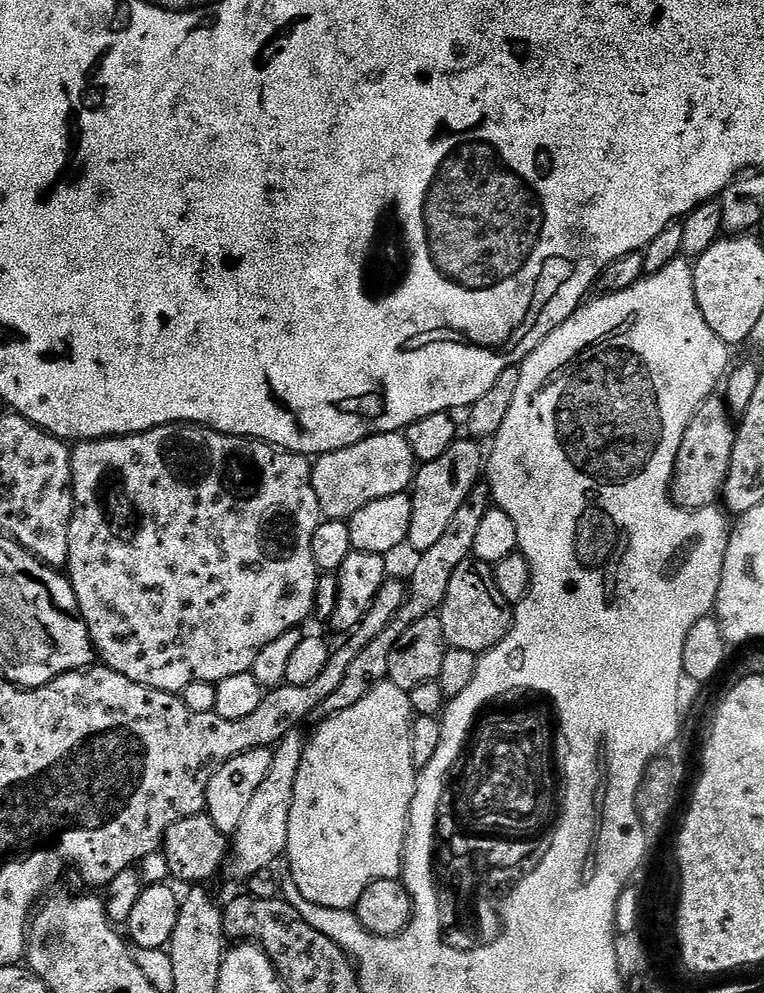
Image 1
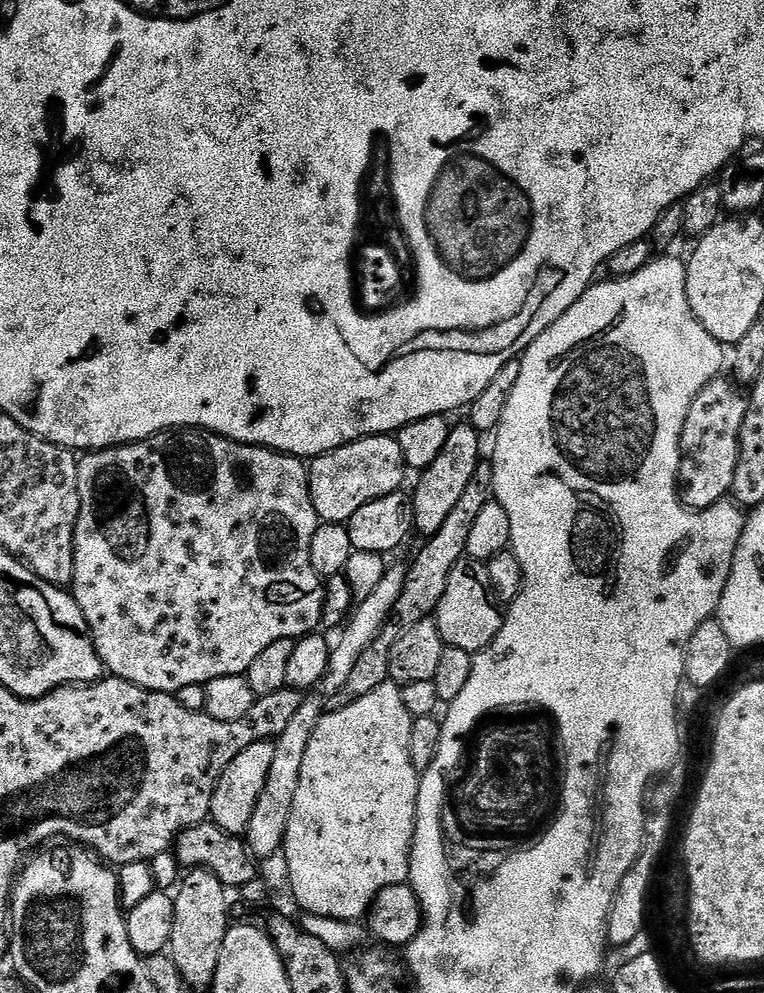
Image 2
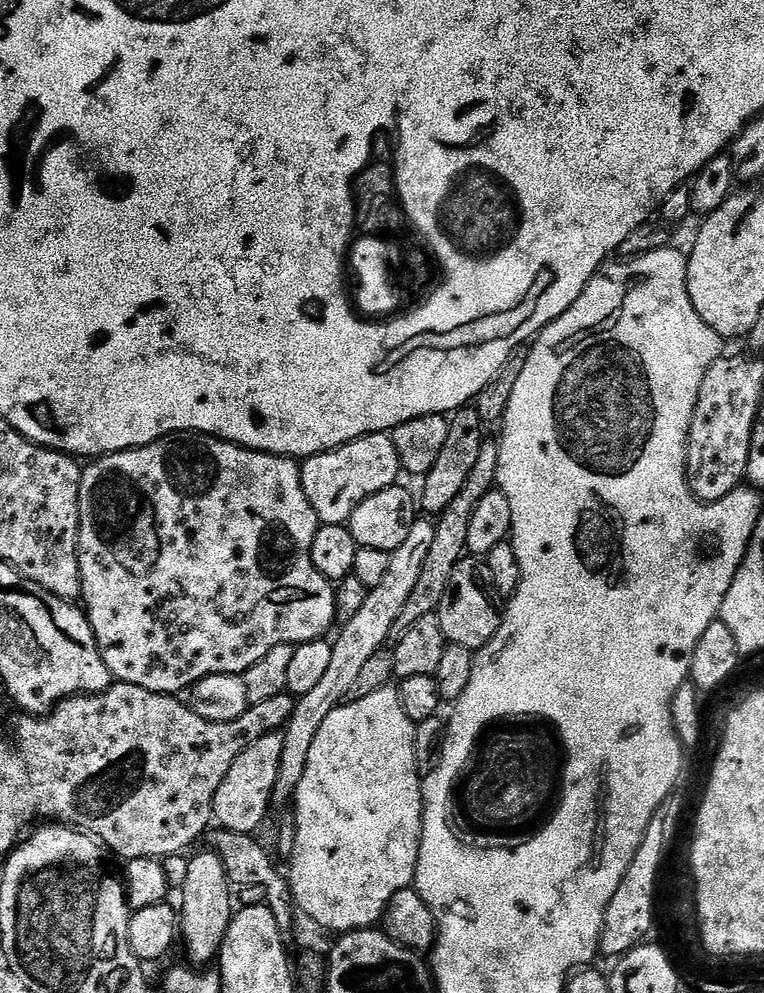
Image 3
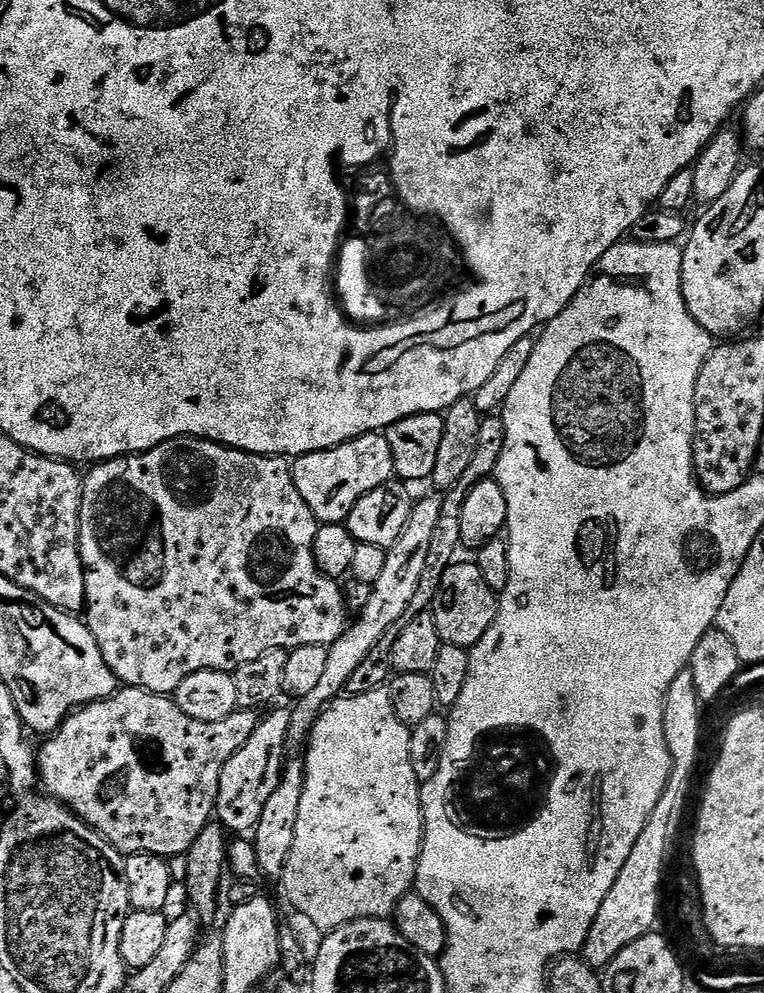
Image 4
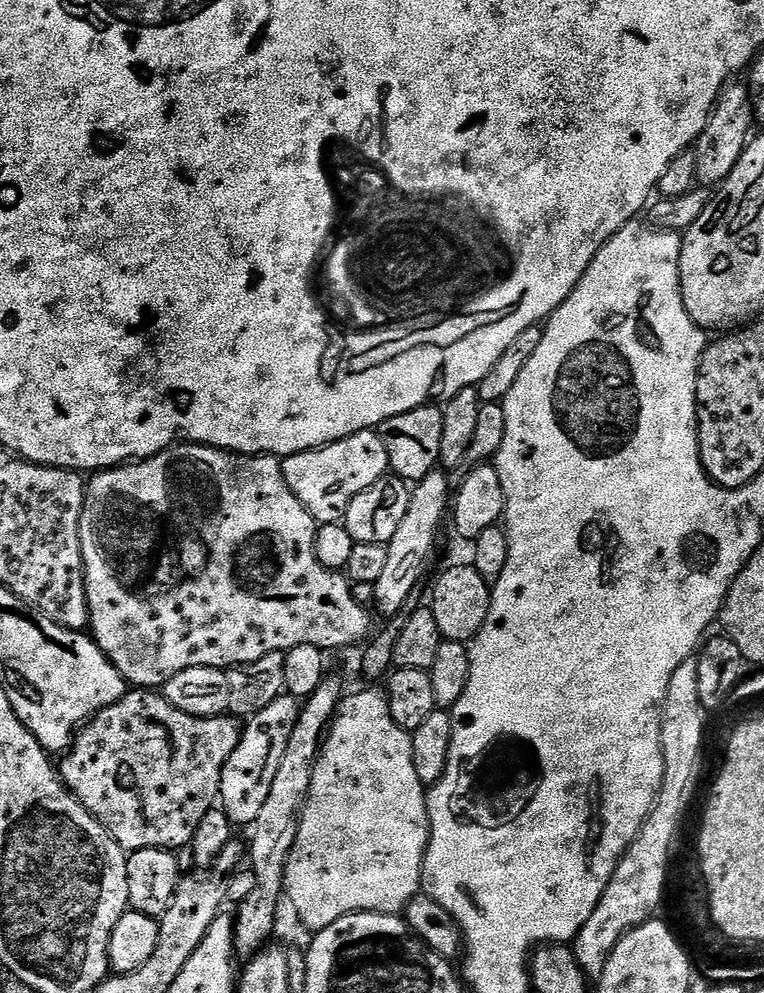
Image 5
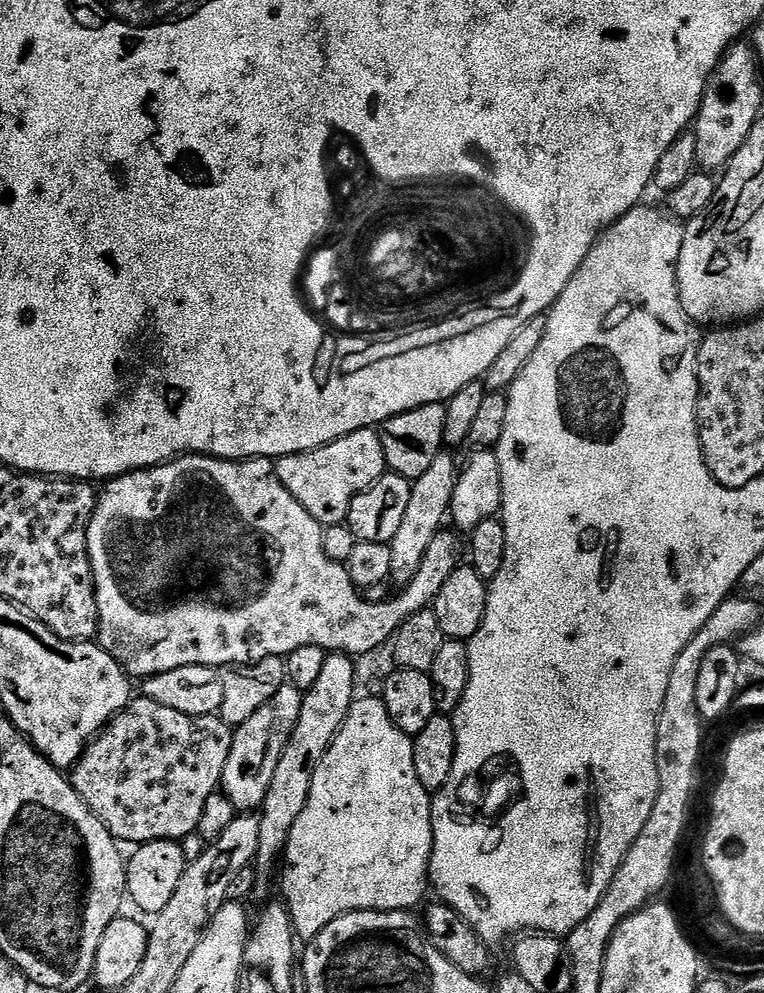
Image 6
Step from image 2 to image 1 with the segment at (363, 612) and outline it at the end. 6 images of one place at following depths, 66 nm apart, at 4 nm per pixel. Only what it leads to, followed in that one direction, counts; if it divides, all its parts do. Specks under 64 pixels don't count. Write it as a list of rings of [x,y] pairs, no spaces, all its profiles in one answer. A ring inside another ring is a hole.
[[[297,730],[286,734],[271,749],[270,770],[266,770],[266,778],[254,798],[250,807],[238,822],[238,830],[230,840],[230,868],[241,878],[258,874],[262,870],[272,868],[275,860],[288,851],[288,835],[290,834],[290,806],[294,802],[294,782],[298,782],[298,766],[302,766],[302,758],[306,747],[306,736]]]

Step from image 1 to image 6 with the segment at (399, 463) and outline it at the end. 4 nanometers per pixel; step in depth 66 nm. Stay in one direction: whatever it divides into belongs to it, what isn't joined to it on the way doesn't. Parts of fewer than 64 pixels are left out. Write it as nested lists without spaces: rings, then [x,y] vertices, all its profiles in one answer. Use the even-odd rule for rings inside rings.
[[[363,428],[362,430],[358,430],[357,432],[351,432],[350,434],[346,434],[342,438],[338,438],[334,442],[330,442],[326,446],[314,449],[313,452],[299,452],[298,454],[290,454],[289,456],[279,457],[279,459],[275,461],[275,465],[276,477],[280,479],[282,486],[284,486],[286,490],[290,492],[290,494],[294,494],[294,498],[298,498],[298,502],[302,502],[302,506],[306,509],[307,512],[309,512],[311,516],[314,517],[316,521],[318,521],[321,526],[345,523],[345,521],[347,521],[348,519],[348,511],[350,510],[350,506],[354,502],[354,498],[357,496],[357,494],[359,492],[365,492],[365,490],[369,488],[379,476],[385,475],[386,472],[382,442],[380,441],[379,431],[377,431],[376,428]]]

